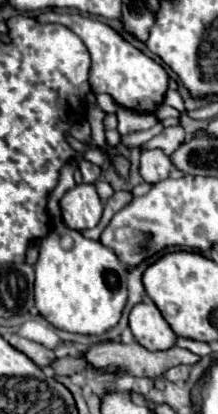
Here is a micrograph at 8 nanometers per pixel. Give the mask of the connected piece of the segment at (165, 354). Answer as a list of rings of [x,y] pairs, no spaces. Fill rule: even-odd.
[[[105,341],[105,343],[97,343],[93,345],[87,355],[79,357],[79,359],[69,359],[69,357],[63,357],[63,359],[57,359],[53,363],[53,369],[57,375],[73,375],[77,369],[85,367],[87,363],[99,367],[99,369],[111,369],[111,371],[119,371],[119,373],[127,373],[127,375],[135,375],[135,377],[161,377],[167,369],[175,367],[175,365],[195,365],[199,363],[199,355],[187,351],[187,349],[179,349],[179,347],[171,347],[167,351],[147,351],[145,347],[141,347],[139,343],[131,343],[131,345],[125,345],[125,343],[117,343],[117,341]]]

